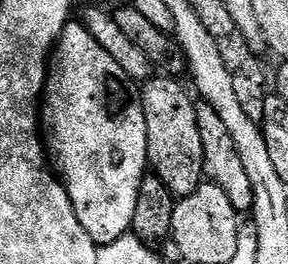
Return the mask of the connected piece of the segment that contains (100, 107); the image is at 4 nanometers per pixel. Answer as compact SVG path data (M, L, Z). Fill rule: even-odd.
M71 20L57 40L55 65L46 77L45 93L39 107L39 125L55 173L65 185L71 208L75 208L75 216L79 216L79 224L83 224L87 236L91 236L100 248L130 233L135 204L143 198L141 181L147 175L149 165L147 116L143 116L138 83L127 76L119 64L115 64L115 56L105 51L103 44L99 44L99 40L95 40L80 21Z

